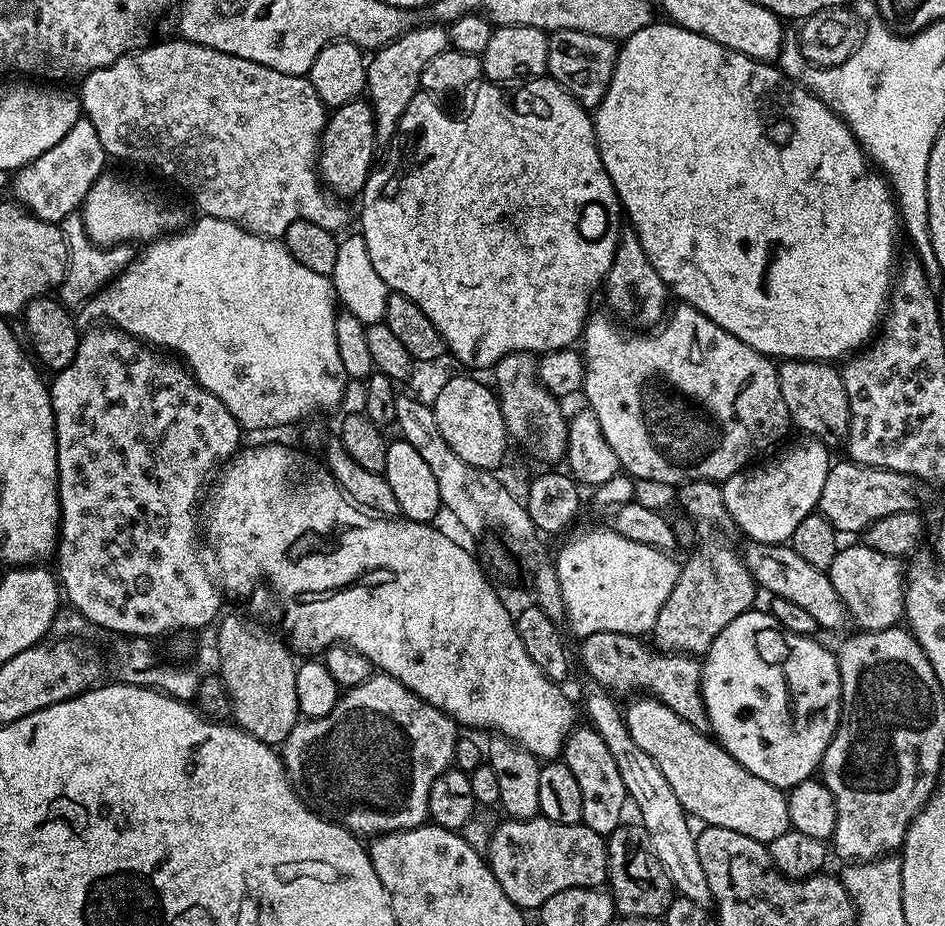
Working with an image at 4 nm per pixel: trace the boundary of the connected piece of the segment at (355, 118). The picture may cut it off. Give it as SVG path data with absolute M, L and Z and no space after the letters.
M364 98L352 100L341 108L335 109L327 117L324 134L320 137L319 175L326 181L329 189L337 188L340 192L363 193L364 183L367 182L368 174L374 167L372 155L375 154L376 148L378 149L376 114L371 103Z

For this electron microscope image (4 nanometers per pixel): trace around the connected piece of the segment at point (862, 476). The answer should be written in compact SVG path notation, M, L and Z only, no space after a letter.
M847 462L848 464L833 463L826 474L826 486L822 486L818 512L821 516L828 517L833 526L836 527L837 533L844 532L863 533L873 523L880 521L886 516L906 511L906 500L912 496L918 498L920 490L917 488L917 479L908 473L890 471L886 468L871 468L865 464Z

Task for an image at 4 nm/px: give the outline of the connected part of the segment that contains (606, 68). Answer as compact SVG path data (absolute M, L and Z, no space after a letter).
M578 30L554 32L548 38L547 75L557 80L583 108L595 110L606 98L606 90L614 78L618 44L598 34L586 34Z

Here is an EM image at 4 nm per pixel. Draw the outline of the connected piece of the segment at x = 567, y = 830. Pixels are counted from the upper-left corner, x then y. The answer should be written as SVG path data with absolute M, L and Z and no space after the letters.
M537 814L530 820L514 820L511 818L503 821L496 828L492 841L488 844L486 859L492 865L494 878L498 878L498 886L506 890L506 898L514 902L521 910L539 910L554 894L571 888L595 888L603 885L608 879L608 846L605 837L599 836L590 830L583 822L579 824L559 824L545 820Z

